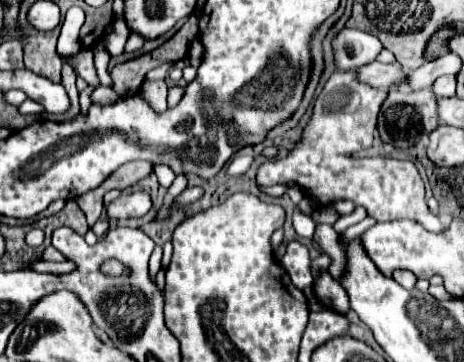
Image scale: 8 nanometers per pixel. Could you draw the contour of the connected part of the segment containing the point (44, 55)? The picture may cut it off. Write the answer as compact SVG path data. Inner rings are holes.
M25 17L21 21L21 27L29 31L29 39L23 41L25 67L41 77L51 79L53 83L61 83L61 59L55 53L57 29L49 33L39 33L35 27L29 27Z

